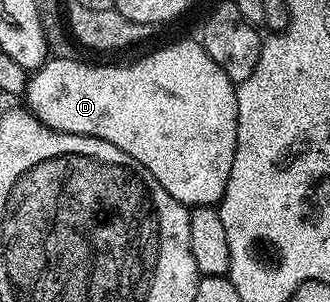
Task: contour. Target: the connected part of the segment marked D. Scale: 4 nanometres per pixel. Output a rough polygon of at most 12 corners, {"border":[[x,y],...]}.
{"border":[[200,42],[46,58],[24,106],[220,204],[237,88]]}

